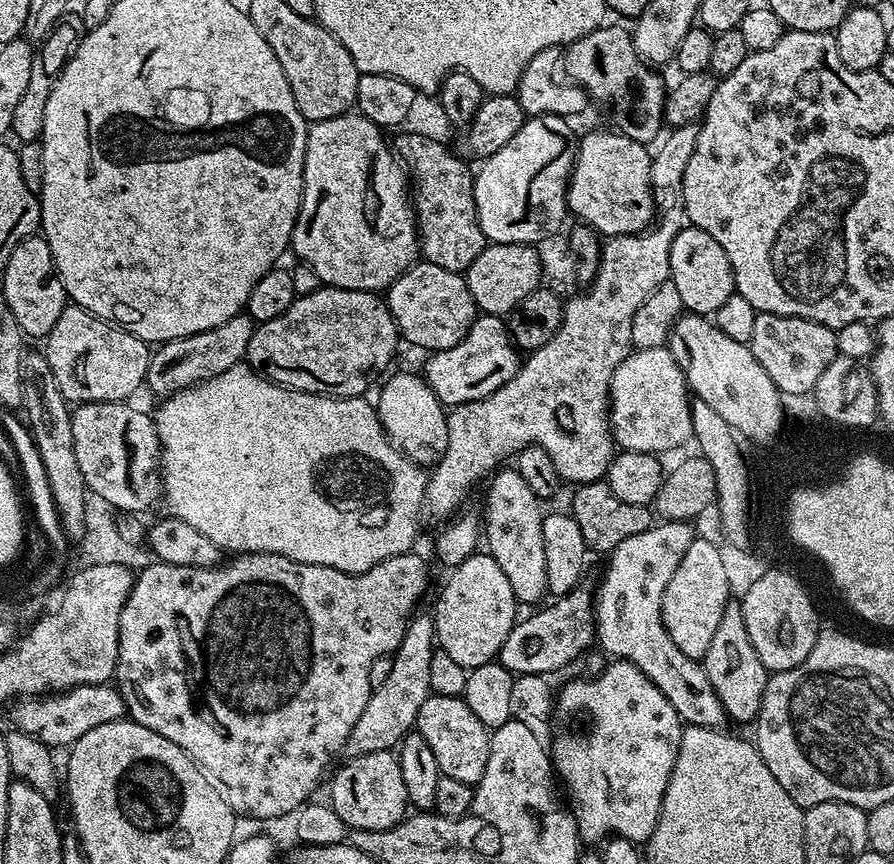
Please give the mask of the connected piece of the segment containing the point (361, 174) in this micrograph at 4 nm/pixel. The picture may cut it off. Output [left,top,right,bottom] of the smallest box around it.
[291,114,418,293]

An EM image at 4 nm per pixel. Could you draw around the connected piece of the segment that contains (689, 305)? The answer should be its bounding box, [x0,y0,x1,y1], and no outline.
[668,226,736,314]

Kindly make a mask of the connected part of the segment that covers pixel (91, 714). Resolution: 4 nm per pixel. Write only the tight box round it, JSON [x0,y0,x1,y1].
[12,683,126,746]

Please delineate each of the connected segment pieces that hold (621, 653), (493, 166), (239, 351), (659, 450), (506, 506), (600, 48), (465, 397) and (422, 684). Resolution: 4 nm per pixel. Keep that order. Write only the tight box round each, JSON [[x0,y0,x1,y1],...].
[[594,520,725,726],[474,116,576,245],[147,313,255,398],[610,347,693,454],[487,472,549,601],[563,24,666,146],[422,314,518,406],[350,615,438,756]]

